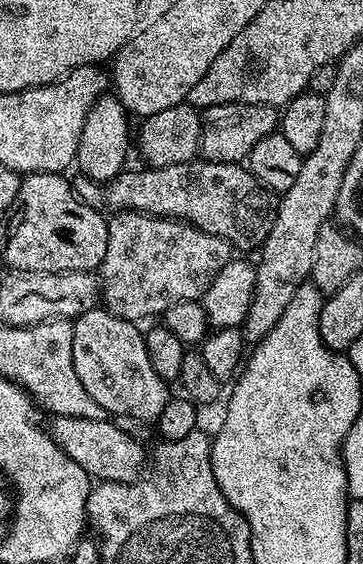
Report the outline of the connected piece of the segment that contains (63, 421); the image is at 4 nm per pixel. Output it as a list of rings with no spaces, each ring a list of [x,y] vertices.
[[[58,416],[51,418],[52,423],[48,425],[48,430],[55,442],[66,451],[66,455],[78,463],[80,467],[88,474],[89,478],[101,481],[112,482],[130,482],[137,481],[141,478],[143,469],[145,470],[148,453],[144,451],[145,446],[133,439],[128,432],[122,431],[119,424],[110,419],[84,419],[74,416]]]

